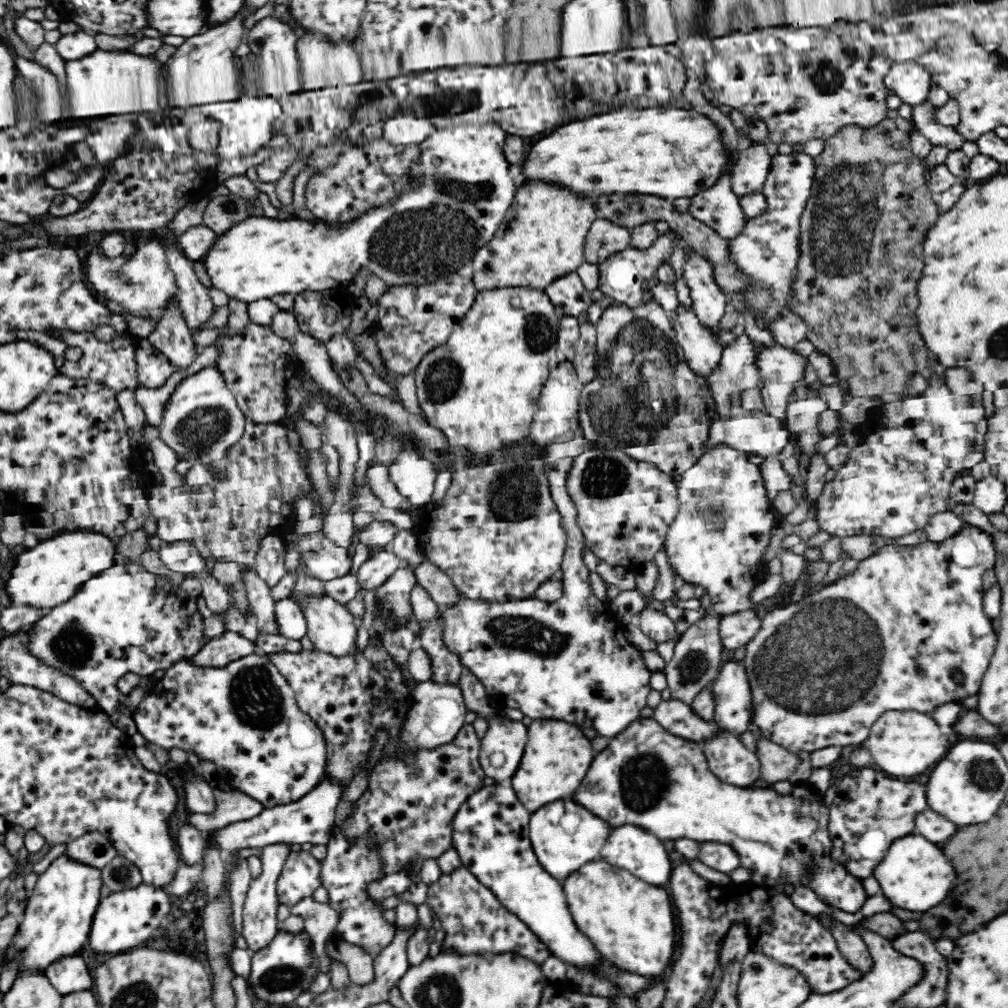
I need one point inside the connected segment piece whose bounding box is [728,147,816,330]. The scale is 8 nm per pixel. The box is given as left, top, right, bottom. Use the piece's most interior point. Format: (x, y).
(767, 251)

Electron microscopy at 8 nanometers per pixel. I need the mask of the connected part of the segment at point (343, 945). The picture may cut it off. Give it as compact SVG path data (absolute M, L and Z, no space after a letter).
M330 937L328 954L332 959L343 962L347 967L350 981L366 984L374 977L373 957L366 954L362 948Z

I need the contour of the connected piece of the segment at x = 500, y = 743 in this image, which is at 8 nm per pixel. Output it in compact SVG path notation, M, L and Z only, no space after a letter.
M500 717L489 721L486 735L480 741L478 763L494 784L508 784L520 768L528 728L522 722Z

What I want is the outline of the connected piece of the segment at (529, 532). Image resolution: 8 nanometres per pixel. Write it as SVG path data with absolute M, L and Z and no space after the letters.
M543 449L539 458L512 462L504 458L481 466L457 467L452 482L440 502L420 506L421 549L424 556L450 577L462 597L487 601L534 598L538 587L560 572L567 534L562 517L549 495L543 469Z

